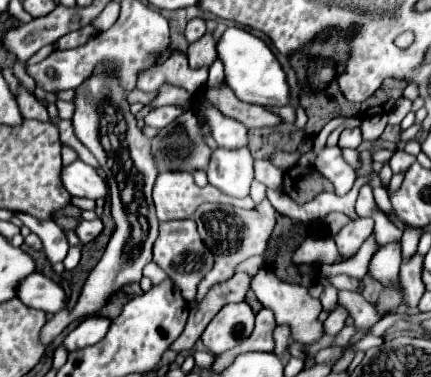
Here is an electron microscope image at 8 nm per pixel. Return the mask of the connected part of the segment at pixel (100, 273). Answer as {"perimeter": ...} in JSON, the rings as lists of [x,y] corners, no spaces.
{"perimeter":[[[98,66],[98,70],[94,70],[94,74],[86,78],[82,86],[78,86],[72,122],[80,142],[96,156],[98,164],[106,172],[116,232],[112,234],[102,260],[90,272],[76,306],[72,310],[54,314],[42,328],[42,342],[46,346],[72,322],[102,310],[112,294],[120,292],[128,284],[140,282],[144,266],[152,260],[152,244],[158,236],[158,220],[152,204],[152,186],[158,170],[150,152],[150,138],[140,132],[138,122],[130,112],[126,90],[122,90],[122,82],[118,82],[118,78],[106,78],[102,70],[106,70],[106,66]]]}

